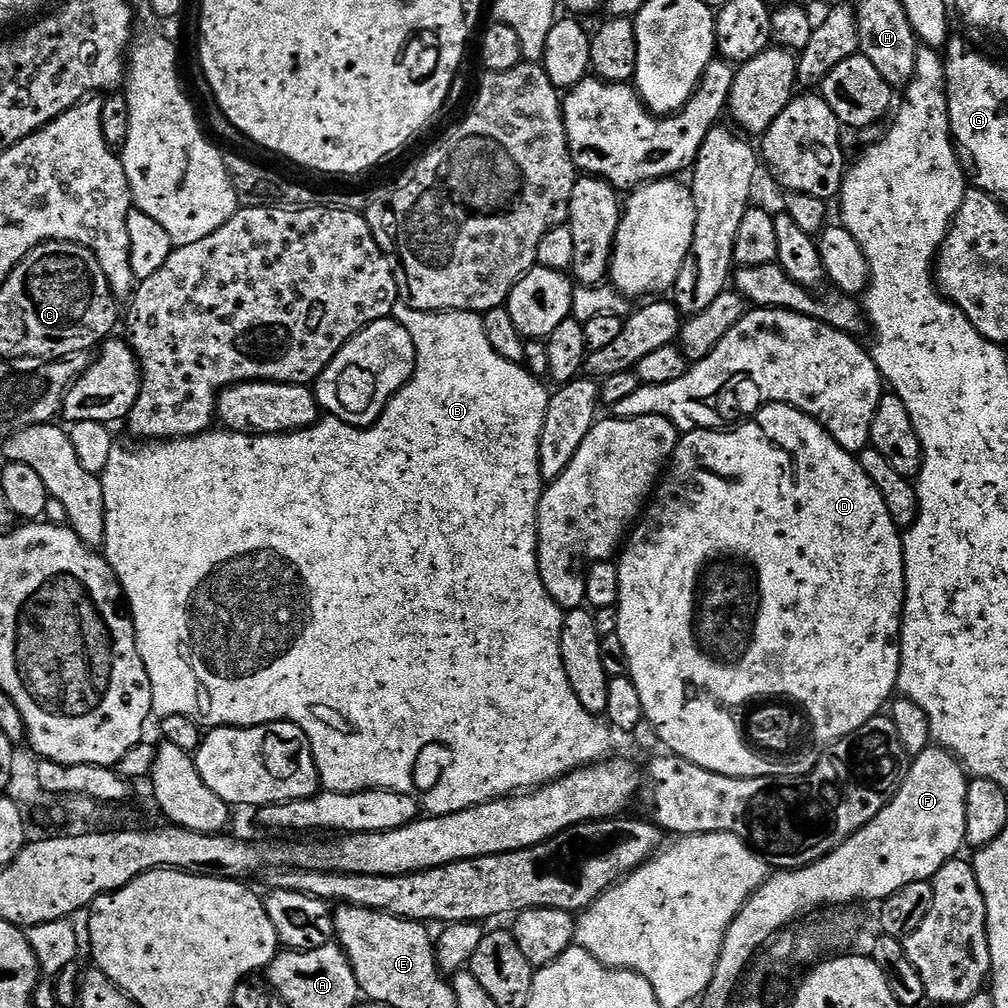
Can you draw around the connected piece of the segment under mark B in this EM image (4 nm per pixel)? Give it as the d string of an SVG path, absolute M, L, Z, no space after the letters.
M400 302L396 305L394 318L408 331L414 342L416 368L412 371L411 380L403 384L400 391L392 397L392 401L385 406L384 413L368 428L355 428L354 425L335 418L324 418L311 424L309 428L297 432L284 432L280 436L247 436L241 432L209 430L200 436L190 436L183 440L140 442L137 443L137 448L112 447L110 458L106 462L106 470L99 473L106 510L102 555L114 570L116 577L120 579L120 591L126 601L131 622L136 627L138 654L146 666L146 674L150 674L153 717L190 718L204 730L253 728L256 724L273 724L279 720L289 720L291 724L298 725L308 739L312 756L316 760L316 772L320 776L320 788L323 791L363 792L369 788L381 788L414 798L427 815L445 816L454 814L458 810L466 810L470 806L498 800L501 796L540 788L559 776L565 776L567 772L573 772L575 768L595 764L611 753L608 751L612 748L614 732L599 715L588 712L586 707L582 706L566 676L560 649L566 612L565 609L558 607L554 598L550 598L540 577L540 563L536 557L536 511L546 487L538 466L538 446L542 438L542 422L546 422L549 389L544 389L540 385L543 383L529 374L527 368L514 362L506 362L506 358L496 353L494 346L490 346L490 342L486 339L486 326L481 313L419 312L408 307L407 303Z

